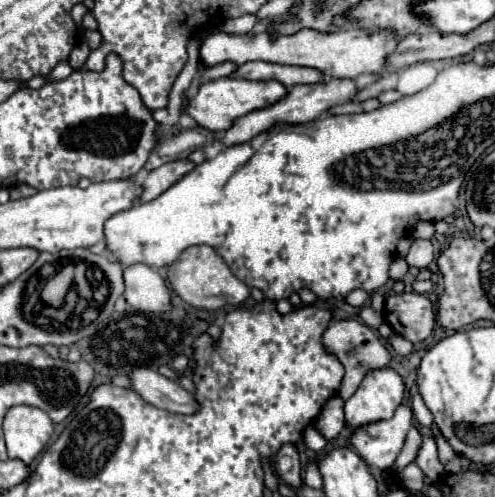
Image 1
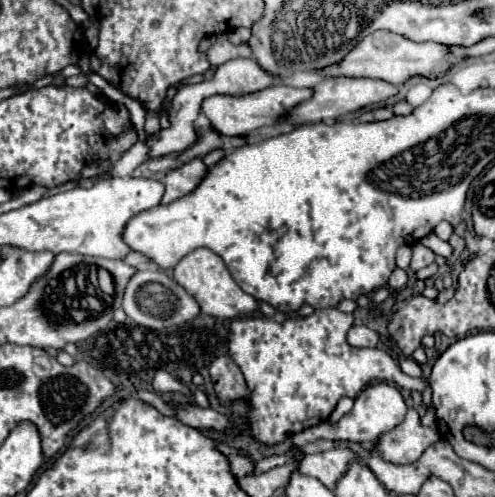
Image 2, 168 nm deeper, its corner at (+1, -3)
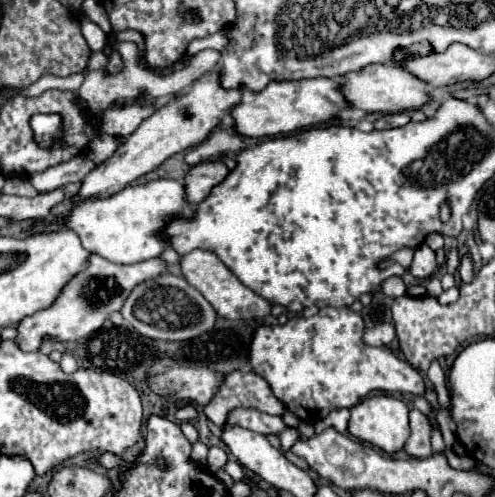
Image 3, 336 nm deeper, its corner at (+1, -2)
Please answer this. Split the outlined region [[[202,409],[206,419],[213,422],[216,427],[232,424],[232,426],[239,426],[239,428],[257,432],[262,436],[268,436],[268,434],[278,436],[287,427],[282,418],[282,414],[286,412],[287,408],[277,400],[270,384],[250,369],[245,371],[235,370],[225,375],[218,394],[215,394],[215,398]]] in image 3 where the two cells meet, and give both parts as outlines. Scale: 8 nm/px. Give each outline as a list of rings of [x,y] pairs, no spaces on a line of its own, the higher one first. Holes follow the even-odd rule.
[[[250,369],[235,370],[225,375],[218,394],[202,407],[206,419],[216,427],[227,424],[228,413],[234,408],[256,409],[276,416],[282,416],[287,409],[277,400],[270,384]]]
[[[234,408],[234,410],[230,410],[227,416],[227,424],[257,432],[262,436],[268,436],[268,434],[278,436],[287,427],[282,416],[265,414],[261,410],[250,408]]]

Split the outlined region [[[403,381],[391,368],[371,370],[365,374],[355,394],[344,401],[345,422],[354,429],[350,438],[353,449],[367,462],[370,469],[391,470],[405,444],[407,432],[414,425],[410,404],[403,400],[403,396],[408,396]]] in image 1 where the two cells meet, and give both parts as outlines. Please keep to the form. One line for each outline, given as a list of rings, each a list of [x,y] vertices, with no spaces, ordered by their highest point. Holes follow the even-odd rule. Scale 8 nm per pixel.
[[[388,367],[367,372],[355,394],[344,401],[347,426],[357,429],[392,418],[397,407],[405,404],[403,396],[408,396],[403,381]]]
[[[409,403],[399,405],[389,420],[381,420],[354,429],[351,443],[370,469],[384,471],[393,467],[401,452],[405,437],[415,419]]]

